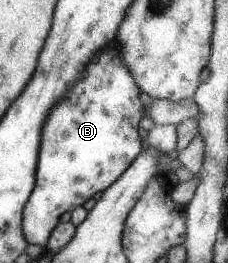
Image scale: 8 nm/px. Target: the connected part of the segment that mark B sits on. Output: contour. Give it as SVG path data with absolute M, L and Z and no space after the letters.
M112 43L91 59L85 66L81 79L50 110L41 127L34 187L21 211L21 233L28 244L44 247L62 213L71 212L82 206L94 193L103 192L138 155L142 141L137 125L143 116L143 105L140 104L138 93L138 86L121 62L116 44Z

